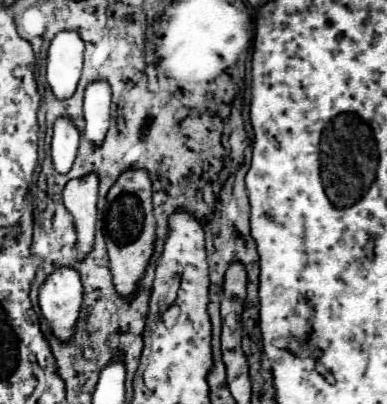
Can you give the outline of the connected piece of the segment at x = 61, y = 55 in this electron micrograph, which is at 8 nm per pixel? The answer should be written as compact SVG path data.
M61 31L49 45L47 83L57 99L73 95L83 69L85 43L77 31Z

